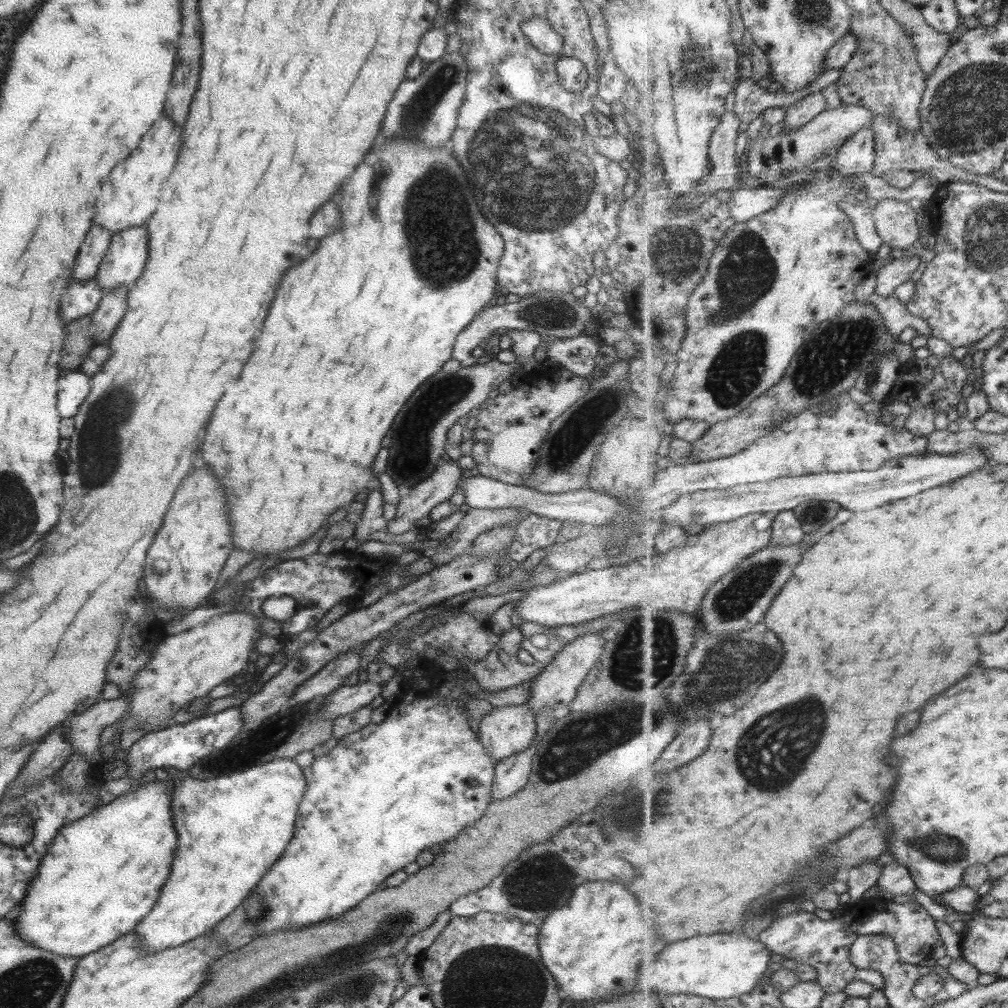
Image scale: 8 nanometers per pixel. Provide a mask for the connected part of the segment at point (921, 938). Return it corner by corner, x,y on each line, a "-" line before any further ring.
876,896
844,905
840,917
803,910
794,912
777,919
757,940
766,944
775,954
799,964
812,966
816,970
816,981
825,993
837,993
844,991
853,981
863,981
879,988
875,974
863,974
863,970
859,970
850,962
850,948
859,936
887,934
893,938
903,961
922,964
931,959
933,948
939,938
939,930
937,931
935,923
937,922
929,912
915,901
896,904
892,900

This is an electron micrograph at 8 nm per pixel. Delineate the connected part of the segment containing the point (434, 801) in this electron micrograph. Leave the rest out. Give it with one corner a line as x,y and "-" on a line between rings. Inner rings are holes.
437,690
435,696
415,698
411,702
411,706
401,704
399,706
401,710
399,712
391,710
385,716
383,722
367,724
357,732
339,737
336,745
328,753
314,757
313,762
302,769
306,780
306,791
298,806
292,839
281,853
281,857
271,866
271,870
267,871
261,881
257,883
257,886
251,890
251,894
247,898
247,906
243,906
247,910
247,924
253,926
253,934
255,934
256,938
265,936
269,932
297,930
297,928
305,928
309,924
319,924
323,920
332,920
342,912
357,906
357,904
361,903
361,900
378,890
381,882
395,872
401,871
407,864
415,861
422,850
429,849
433,844
442,844
448,842
448,840
453,840
463,828
470,826
484,815
486,806
493,802
492,786
496,760
489,756
488,752
485,752
482,744
478,741
478,735
469,730
469,724
465,722
467,712
459,706
459,704
463,704
461,698
459,700
447,698
447,704
443,704
439,708
439,694
441,692
-
429,698
437,700
437,704
429,708
429,716
427,716
427,700

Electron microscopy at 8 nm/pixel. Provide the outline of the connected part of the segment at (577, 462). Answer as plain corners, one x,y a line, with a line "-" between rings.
624,374
621,380
609,388
590,389
550,423
549,430
536,452
537,462
530,470
532,475
522,485
541,494
559,494
585,486
591,462
605,433
609,432
609,428
617,426
635,408
632,395
629,381

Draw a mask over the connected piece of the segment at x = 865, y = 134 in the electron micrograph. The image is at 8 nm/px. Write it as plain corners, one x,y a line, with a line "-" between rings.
872,126
863,127
832,157
832,166
840,174
872,173
876,163
876,134

